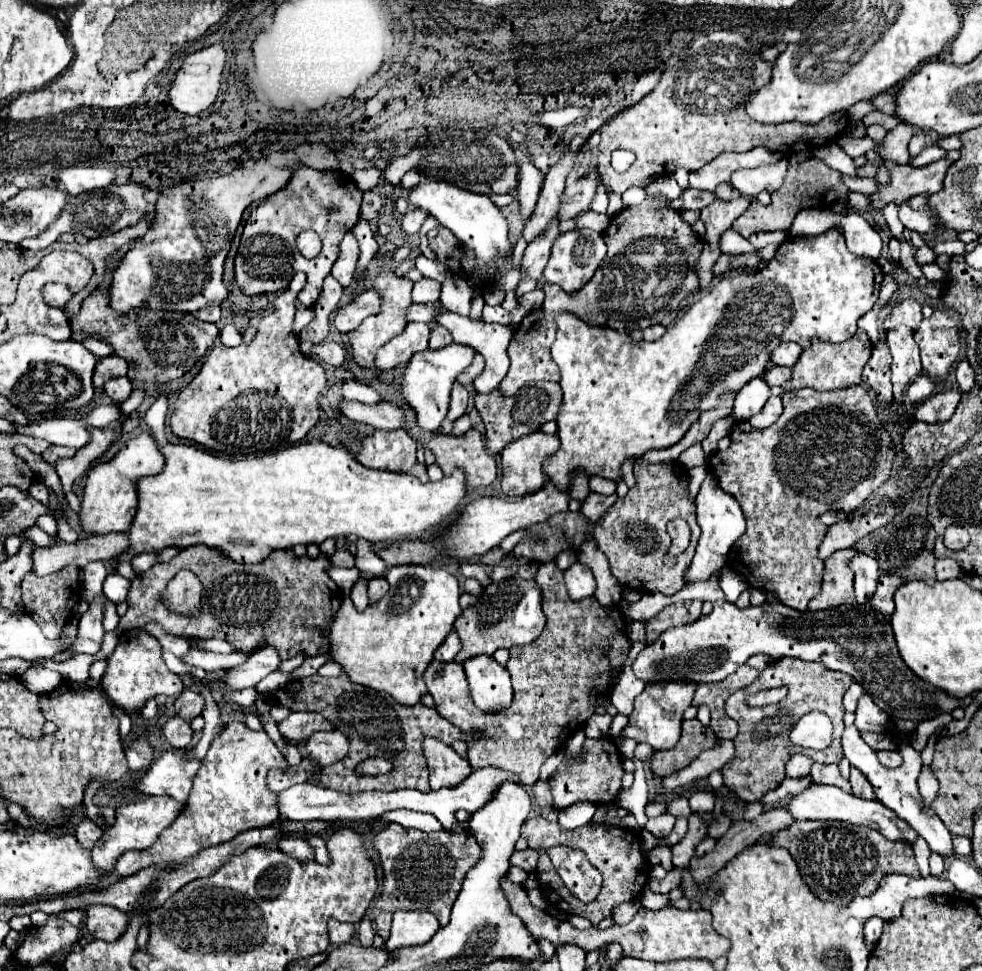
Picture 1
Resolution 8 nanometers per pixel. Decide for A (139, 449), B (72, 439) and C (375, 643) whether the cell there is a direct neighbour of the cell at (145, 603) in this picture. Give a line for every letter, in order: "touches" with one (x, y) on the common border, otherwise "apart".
A: apart
B: apart
C: touches (329, 624)

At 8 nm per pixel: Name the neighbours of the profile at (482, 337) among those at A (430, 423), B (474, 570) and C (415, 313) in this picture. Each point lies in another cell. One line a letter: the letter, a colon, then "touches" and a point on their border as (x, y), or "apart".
A: touches (465, 345)
B: apart
C: touches (436, 314)

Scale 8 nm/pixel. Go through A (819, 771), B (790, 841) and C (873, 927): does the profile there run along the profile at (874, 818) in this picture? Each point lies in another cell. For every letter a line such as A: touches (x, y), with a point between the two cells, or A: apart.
A: touches (833, 785)
B: touches (857, 824)
C: apart

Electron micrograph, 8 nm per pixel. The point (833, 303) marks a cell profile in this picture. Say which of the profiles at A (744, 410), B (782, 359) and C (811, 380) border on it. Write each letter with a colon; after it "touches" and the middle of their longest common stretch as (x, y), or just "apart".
A: touches (747, 382)
B: touches (780, 343)
C: touches (828, 341)

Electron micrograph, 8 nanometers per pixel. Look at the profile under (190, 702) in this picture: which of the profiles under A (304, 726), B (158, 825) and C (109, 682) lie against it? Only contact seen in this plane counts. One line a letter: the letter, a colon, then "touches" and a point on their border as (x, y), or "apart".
A: apart
B: apart
C: touches (180, 693)

